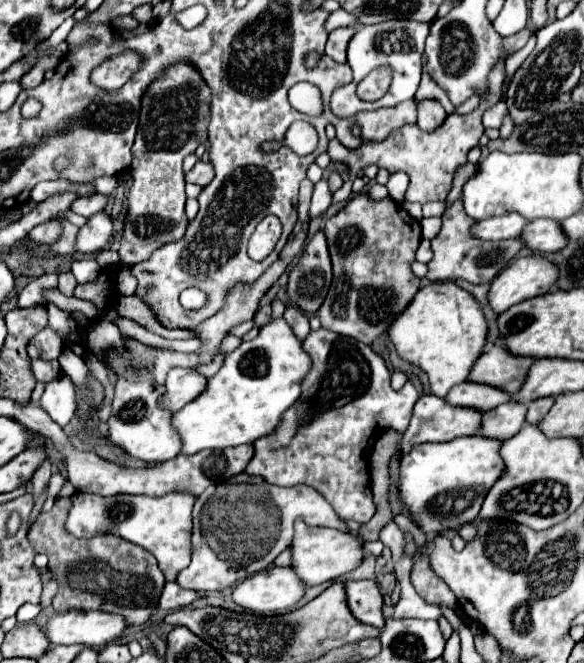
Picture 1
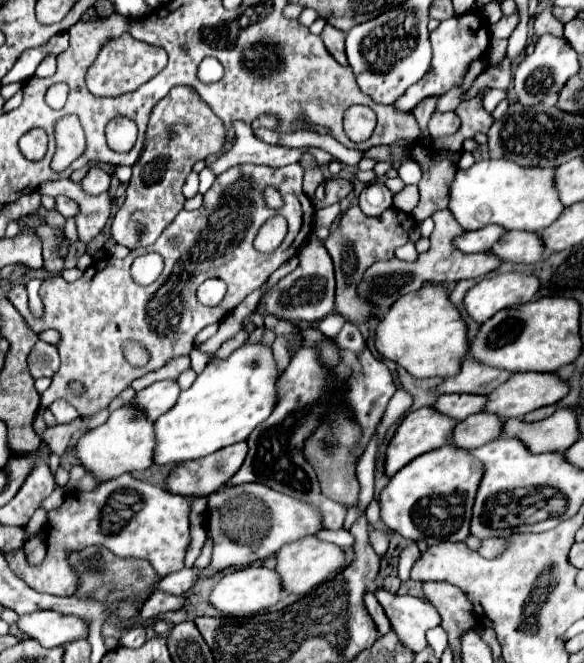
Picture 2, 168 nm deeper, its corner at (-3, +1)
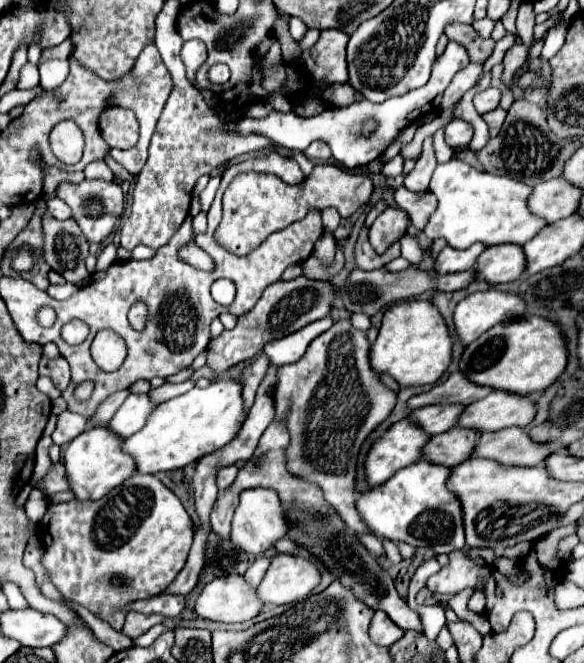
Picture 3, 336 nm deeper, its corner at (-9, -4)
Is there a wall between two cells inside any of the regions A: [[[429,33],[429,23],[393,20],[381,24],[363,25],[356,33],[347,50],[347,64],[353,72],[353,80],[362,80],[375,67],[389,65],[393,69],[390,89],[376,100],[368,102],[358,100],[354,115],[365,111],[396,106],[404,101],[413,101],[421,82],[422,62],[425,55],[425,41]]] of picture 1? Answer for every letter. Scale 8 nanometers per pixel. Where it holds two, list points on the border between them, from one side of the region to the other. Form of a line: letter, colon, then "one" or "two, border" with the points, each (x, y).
A: one

